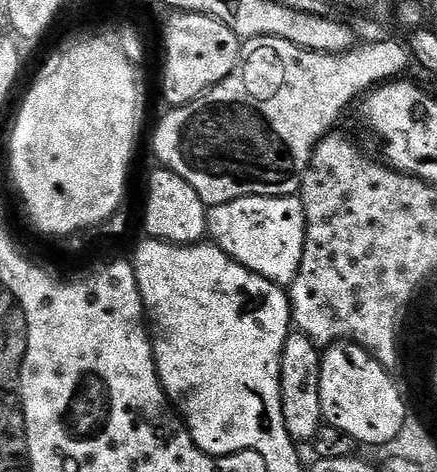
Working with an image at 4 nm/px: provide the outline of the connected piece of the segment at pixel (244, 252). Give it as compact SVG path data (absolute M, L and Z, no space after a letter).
M239 196L228 204L213 204L207 210L207 236L221 250L225 250L241 266L258 276L271 280L279 287L290 287L300 269L302 238L307 235L307 219L300 197L290 196Z

